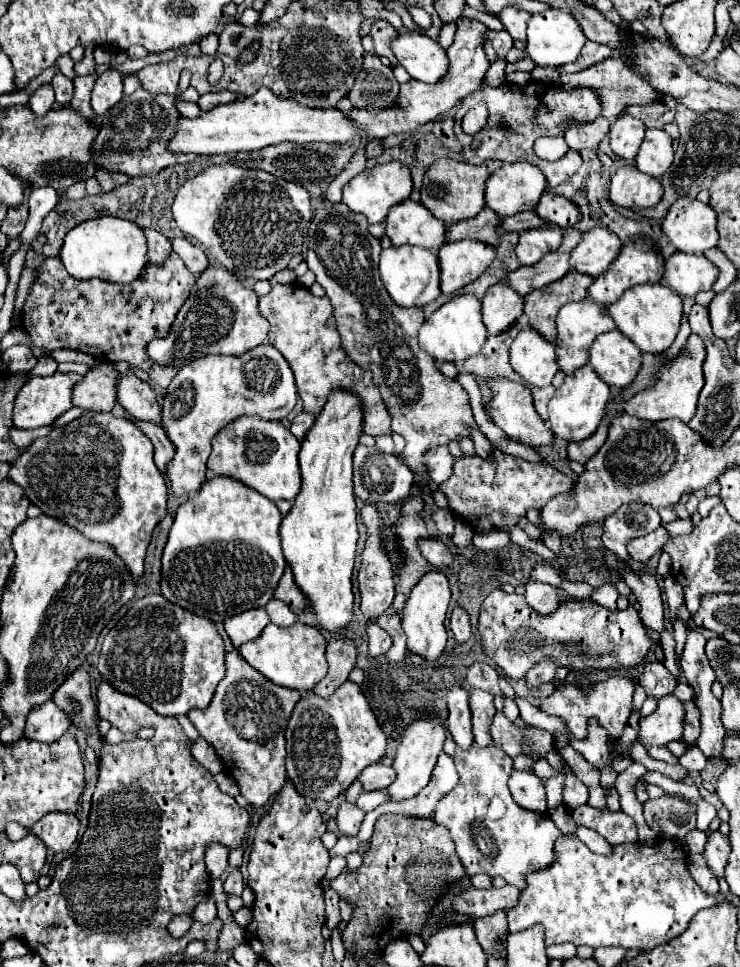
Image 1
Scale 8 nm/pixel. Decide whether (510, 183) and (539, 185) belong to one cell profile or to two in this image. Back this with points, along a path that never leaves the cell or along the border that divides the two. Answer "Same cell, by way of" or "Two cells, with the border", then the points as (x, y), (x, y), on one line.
Same cell, by way of (524, 188)

